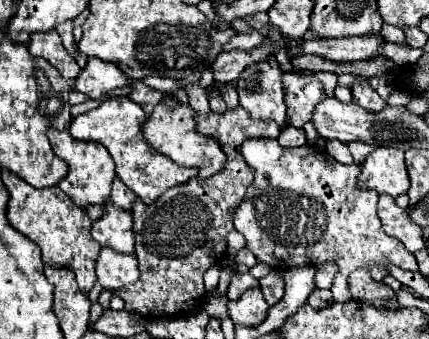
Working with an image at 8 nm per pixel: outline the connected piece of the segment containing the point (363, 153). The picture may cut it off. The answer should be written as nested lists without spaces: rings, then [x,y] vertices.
[[[350,142],[348,144],[350,146],[350,152],[352,152],[352,156],[354,156],[354,162],[360,166],[362,164],[362,160],[374,150],[370,144],[362,144],[362,142]]]

